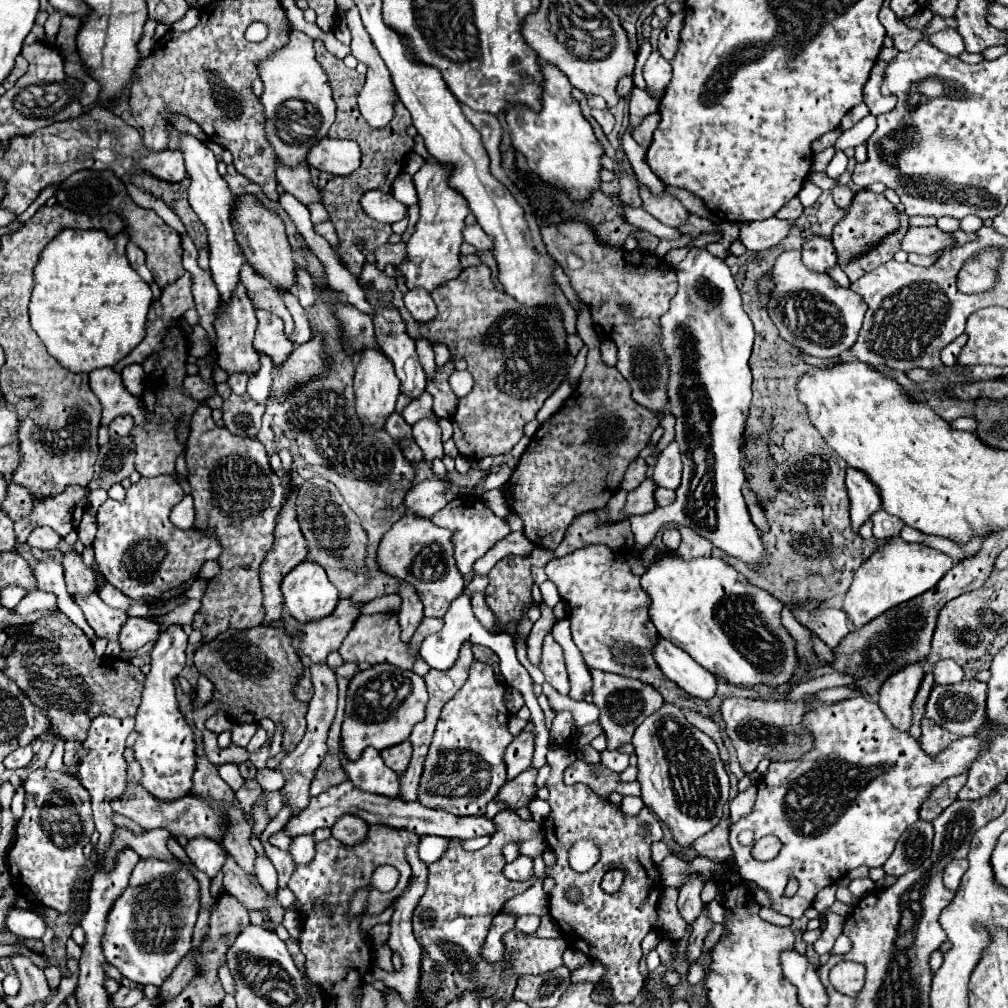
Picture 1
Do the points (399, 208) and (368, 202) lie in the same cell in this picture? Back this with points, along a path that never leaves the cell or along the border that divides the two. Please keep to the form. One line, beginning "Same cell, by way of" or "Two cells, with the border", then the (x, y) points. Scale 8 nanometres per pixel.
Same cell, by way of (383, 209)

